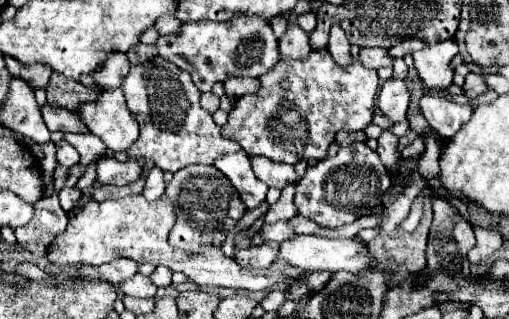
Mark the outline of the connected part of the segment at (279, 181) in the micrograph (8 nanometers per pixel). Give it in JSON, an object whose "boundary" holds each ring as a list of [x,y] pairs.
{"boundary":[[[250,156],[250,166],[254,174],[268,186],[274,186],[278,190],[284,190],[288,184],[296,182],[294,166],[286,164],[274,164],[272,160],[266,160],[264,156]]]}

